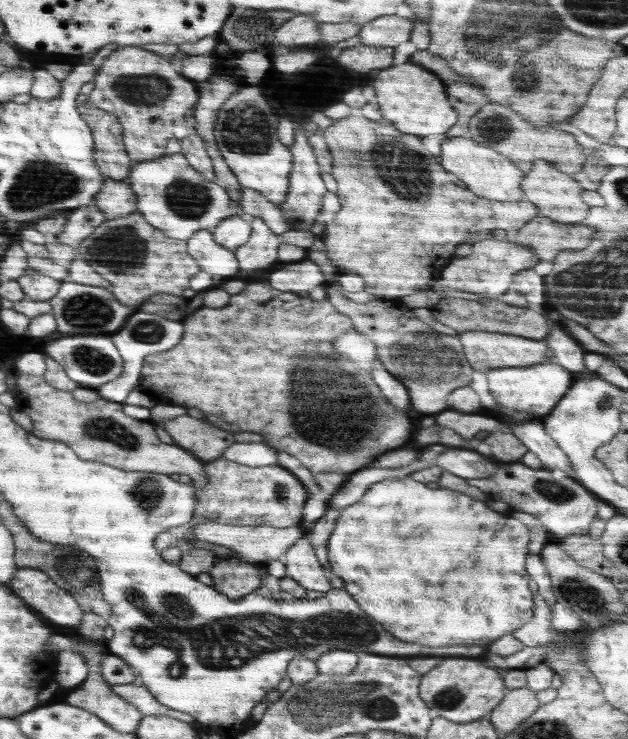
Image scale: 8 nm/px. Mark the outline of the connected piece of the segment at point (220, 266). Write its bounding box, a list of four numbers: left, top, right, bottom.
[187,231,239,276]

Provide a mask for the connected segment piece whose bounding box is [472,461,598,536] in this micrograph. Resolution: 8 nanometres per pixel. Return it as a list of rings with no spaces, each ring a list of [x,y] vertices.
[[[519,461],[506,462],[488,478],[472,480],[472,486],[486,494],[498,495],[510,508],[533,514],[543,527],[556,536],[586,535],[590,524],[596,519],[598,498],[574,478],[556,475],[548,469],[531,469]]]

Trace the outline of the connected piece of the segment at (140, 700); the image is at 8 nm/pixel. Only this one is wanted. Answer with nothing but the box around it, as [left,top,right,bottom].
[111,683,196,723]

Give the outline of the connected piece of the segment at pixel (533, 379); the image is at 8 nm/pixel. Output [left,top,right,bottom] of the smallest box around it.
[486,357,573,418]

